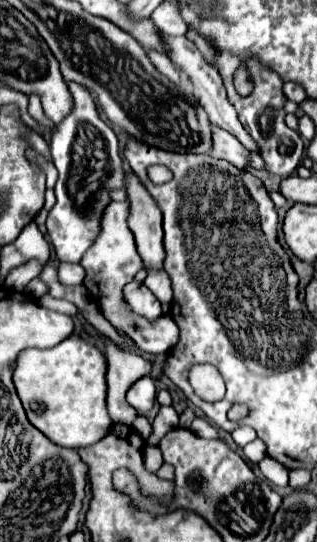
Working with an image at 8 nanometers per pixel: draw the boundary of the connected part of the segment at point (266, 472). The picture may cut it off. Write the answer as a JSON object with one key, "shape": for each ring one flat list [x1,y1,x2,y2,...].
{"shape":[[265,456,257,466,259,466,261,474,263,474,271,484,281,486,281,488,287,486,287,474,289,474,289,470,283,468,277,460,271,460,269,456]]}

